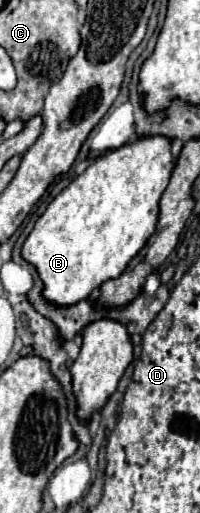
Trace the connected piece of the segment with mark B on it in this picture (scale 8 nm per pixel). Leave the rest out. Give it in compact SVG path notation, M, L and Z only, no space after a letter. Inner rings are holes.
M138 138L118 150L98 156L92 166L76 176L70 186L48 204L46 212L36 220L34 230L22 246L22 258L36 268L44 284L42 296L48 302L56 304L58 308L74 306L76 302L86 300L106 280L118 278L128 268L130 260L142 250L142 246L156 230L158 202L170 182L174 168L172 160L172 142L168 138Z

